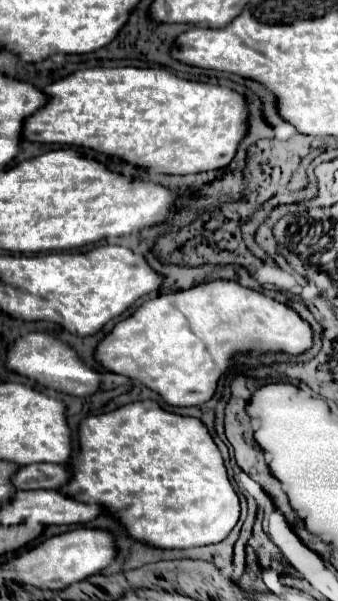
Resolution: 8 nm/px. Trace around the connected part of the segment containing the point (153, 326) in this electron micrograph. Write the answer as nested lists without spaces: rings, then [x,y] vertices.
[[[218,279],[212,283],[196,285],[186,291],[158,295],[146,301],[128,319],[120,321],[96,347],[96,359],[114,373],[128,375],[130,379],[154,389],[164,401],[176,407],[202,405],[214,397],[220,377],[226,373],[234,355],[268,355],[286,353],[290,357],[304,355],[314,345],[312,325],[296,313],[288,303],[276,301],[262,291],[246,289],[238,281]]]

